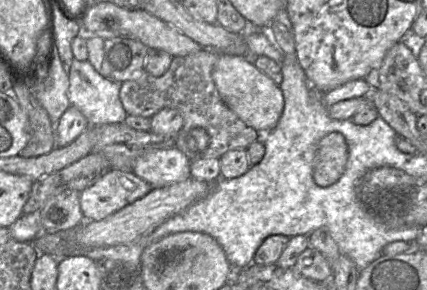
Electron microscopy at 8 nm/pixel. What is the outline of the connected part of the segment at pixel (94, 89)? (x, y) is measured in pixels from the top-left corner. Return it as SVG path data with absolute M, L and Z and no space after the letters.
M73 59L68 72L68 99L72 107L77 108L90 125L103 126L106 124L123 123L127 118L119 97L121 83L103 77L88 60Z

